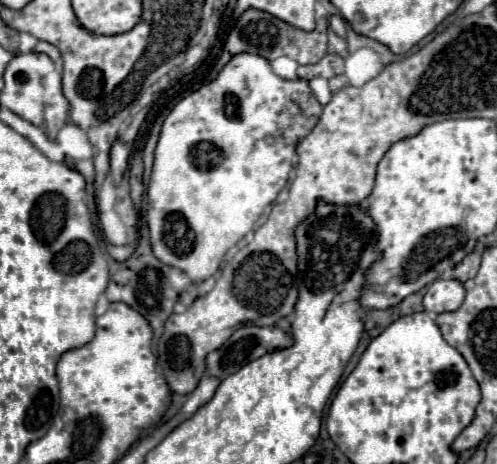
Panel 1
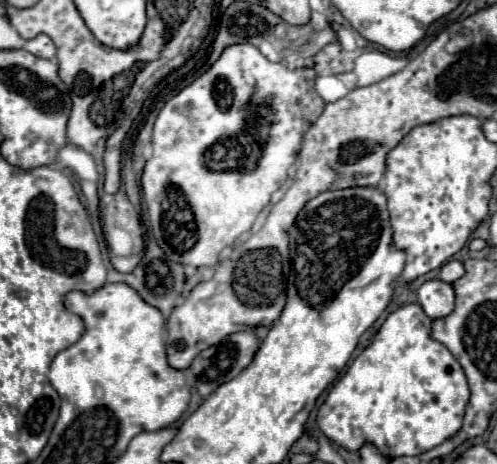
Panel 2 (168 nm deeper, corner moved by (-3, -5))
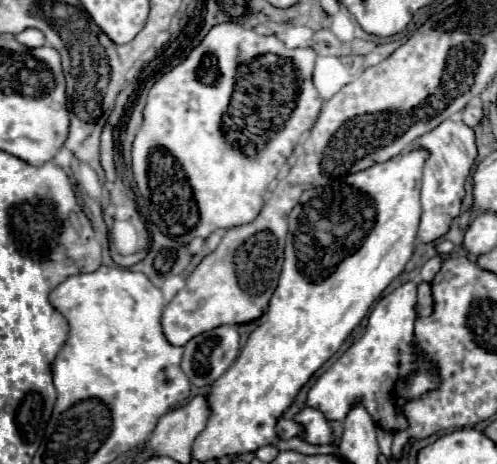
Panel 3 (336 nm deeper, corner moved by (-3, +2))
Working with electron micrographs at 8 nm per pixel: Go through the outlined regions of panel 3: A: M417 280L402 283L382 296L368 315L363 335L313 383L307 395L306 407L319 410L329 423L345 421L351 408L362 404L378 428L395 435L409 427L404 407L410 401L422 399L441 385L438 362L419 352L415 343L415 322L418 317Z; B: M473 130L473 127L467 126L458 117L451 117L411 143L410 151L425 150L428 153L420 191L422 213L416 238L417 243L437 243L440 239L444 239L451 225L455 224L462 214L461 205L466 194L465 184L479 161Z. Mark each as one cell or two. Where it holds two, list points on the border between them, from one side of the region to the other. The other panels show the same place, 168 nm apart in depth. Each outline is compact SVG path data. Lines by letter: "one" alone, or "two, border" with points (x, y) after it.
A: one
B: one

